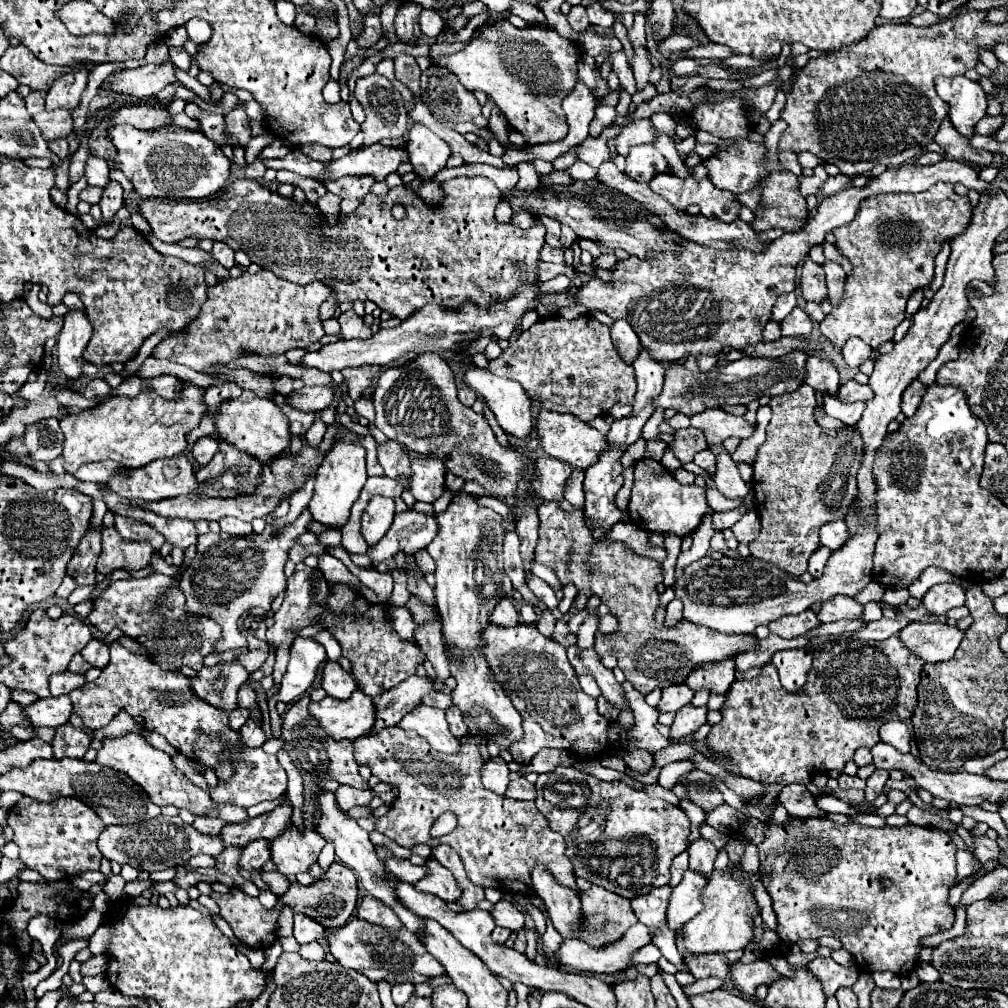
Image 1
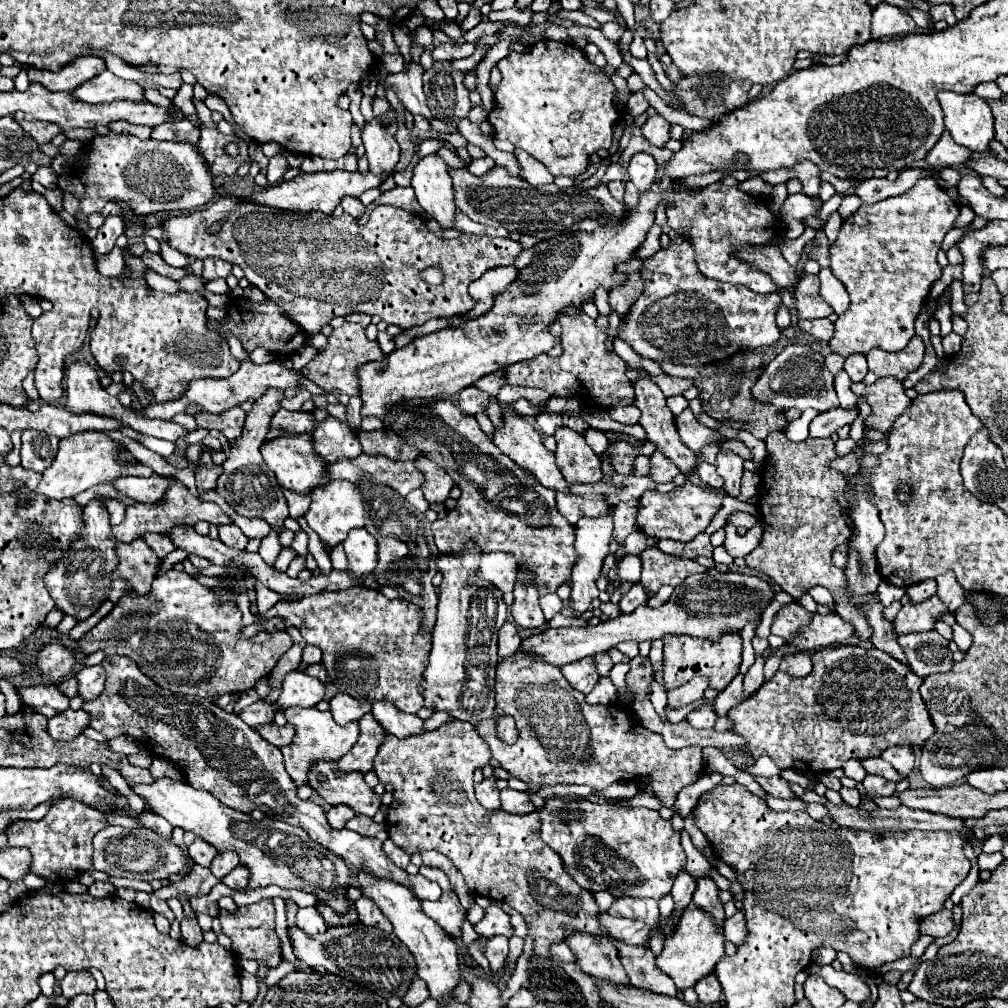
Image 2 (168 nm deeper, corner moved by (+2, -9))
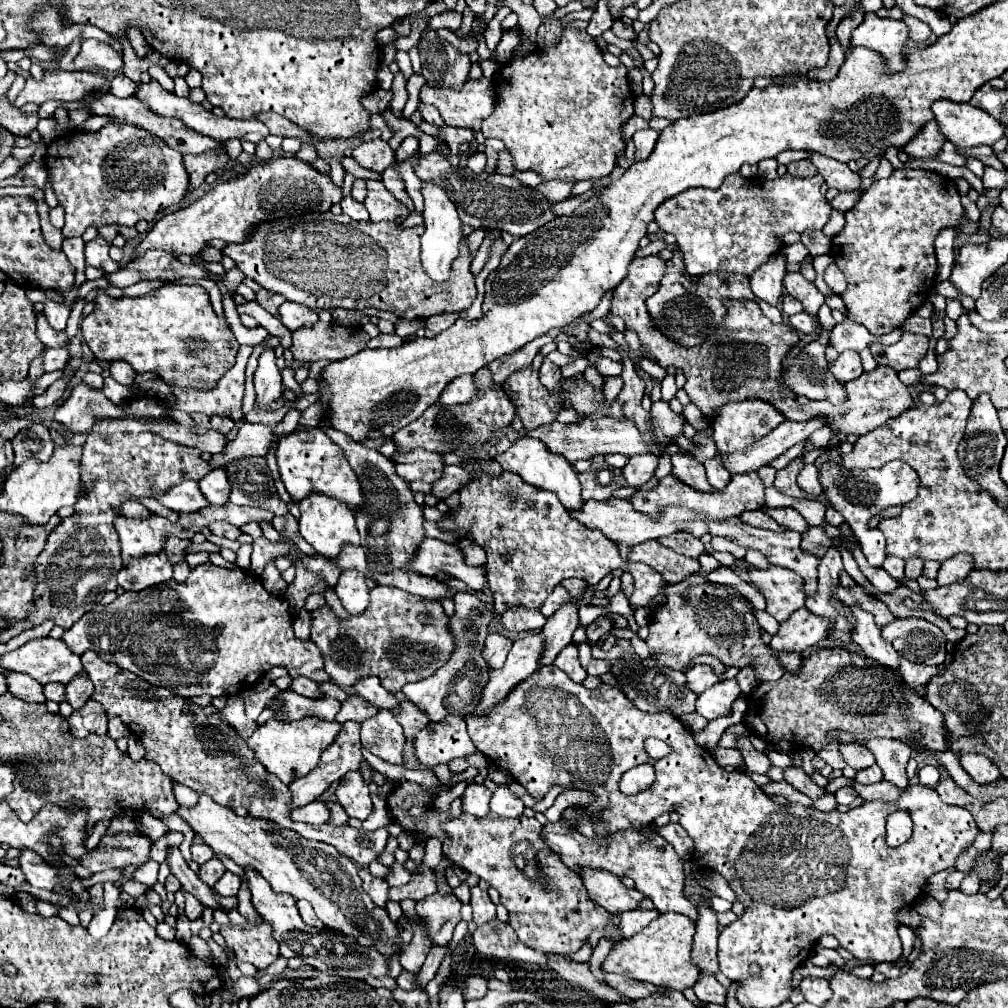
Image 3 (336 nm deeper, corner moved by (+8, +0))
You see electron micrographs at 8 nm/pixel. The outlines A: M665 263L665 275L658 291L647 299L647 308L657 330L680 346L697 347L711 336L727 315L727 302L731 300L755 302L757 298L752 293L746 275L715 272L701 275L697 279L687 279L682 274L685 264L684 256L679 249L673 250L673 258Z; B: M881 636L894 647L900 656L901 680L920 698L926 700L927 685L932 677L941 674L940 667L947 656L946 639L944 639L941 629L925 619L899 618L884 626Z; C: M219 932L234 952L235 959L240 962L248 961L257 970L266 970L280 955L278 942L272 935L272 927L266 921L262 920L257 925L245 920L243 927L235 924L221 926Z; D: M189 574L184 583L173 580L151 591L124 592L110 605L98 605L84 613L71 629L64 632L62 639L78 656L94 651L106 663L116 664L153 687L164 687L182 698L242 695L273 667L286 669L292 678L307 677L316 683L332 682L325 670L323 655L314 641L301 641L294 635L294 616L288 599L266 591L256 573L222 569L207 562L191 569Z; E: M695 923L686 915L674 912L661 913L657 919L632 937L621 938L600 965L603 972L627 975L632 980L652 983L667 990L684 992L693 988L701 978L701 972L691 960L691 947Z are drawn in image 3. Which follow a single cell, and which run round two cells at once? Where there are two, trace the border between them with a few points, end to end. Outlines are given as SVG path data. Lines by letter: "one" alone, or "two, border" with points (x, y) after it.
A: one
B: two, border (900, 656), (903, 655), (916, 663), (937, 665), (939, 667)
C: one
D: one
E: one

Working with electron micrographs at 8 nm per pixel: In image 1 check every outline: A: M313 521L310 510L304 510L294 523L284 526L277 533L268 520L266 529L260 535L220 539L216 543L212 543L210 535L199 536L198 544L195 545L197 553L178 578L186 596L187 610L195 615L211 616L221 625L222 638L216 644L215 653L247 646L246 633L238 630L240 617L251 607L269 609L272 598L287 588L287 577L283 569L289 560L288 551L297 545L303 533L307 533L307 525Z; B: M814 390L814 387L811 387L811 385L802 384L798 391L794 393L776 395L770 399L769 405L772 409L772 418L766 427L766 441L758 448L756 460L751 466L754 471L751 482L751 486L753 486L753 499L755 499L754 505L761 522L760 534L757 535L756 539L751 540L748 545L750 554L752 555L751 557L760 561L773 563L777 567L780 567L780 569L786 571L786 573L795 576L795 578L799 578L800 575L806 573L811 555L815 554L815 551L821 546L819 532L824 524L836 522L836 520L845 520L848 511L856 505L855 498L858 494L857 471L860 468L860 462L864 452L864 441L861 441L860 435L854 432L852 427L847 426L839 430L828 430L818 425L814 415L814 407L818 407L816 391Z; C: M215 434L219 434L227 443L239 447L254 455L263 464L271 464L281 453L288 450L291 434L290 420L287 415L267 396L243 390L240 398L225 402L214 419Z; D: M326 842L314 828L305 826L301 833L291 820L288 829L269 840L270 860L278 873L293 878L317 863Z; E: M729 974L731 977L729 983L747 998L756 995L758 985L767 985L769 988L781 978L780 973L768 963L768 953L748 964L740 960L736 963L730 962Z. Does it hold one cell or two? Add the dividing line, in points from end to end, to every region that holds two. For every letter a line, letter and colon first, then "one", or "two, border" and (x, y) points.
A: one
B: one
C: one
D: one
E: one

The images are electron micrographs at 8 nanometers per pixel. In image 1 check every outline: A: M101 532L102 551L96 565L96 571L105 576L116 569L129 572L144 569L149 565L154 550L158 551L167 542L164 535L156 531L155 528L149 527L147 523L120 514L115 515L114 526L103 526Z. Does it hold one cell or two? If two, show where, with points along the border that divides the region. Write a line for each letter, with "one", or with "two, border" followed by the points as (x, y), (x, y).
A: two, border (114, 526), (123, 538), (146, 539), (155, 549)

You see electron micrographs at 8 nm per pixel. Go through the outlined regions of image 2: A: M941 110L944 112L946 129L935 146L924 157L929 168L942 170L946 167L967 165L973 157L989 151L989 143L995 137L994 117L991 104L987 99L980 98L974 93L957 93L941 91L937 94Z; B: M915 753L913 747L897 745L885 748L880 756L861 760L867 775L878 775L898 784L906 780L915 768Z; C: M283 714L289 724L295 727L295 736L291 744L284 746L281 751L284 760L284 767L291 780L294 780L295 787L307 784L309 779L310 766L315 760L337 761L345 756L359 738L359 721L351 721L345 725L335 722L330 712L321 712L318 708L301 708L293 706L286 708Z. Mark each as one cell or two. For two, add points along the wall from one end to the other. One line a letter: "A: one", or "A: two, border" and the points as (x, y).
A: two, border (946, 128), (950, 137), (956, 143), (970, 150), (974, 155)
B: two, border (881, 755), (901, 775), (906, 777)
C: one

